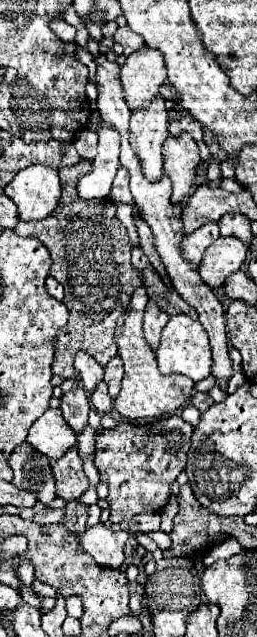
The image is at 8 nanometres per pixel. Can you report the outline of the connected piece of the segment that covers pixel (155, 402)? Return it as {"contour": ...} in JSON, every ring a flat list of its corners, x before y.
{"contour":[[143,286,135,288,133,294,131,294,129,308,119,318,117,328,115,328,115,344,117,344,119,356,123,360,125,376,123,376,123,382,121,382,119,396,113,400,113,408,127,420,171,416,179,408,189,404,189,400,193,396,193,388,195,388,195,382,191,378,187,378,187,376,179,376,179,374,163,376,159,372,155,354,153,354,153,350,149,350,149,346,147,346,147,342,143,338,143,330,141,330,143,312,145,312,147,302,149,302,149,296,147,296,145,288]]}

